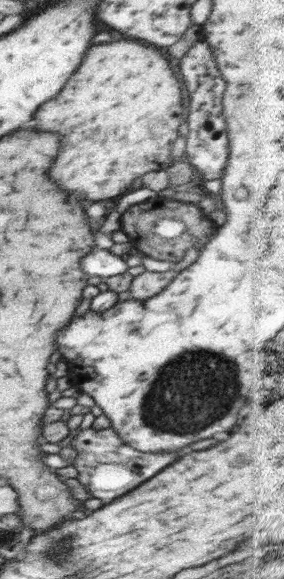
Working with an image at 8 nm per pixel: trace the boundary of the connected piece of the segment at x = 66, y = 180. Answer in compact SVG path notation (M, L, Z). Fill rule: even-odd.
M130 39L106 46L92 46L78 72L70 76L70 84L66 84L64 92L44 104L34 116L38 130L56 132L62 140L58 160L50 168L50 178L54 178L58 186L70 190L72 194L86 194L85 201L101 201L124 195L128 186L140 176L153 171L165 171L174 162L172 147L178 140L180 124L187 118L187 109L182 104L182 84L162 52L157 47L150 48L140 42Z

